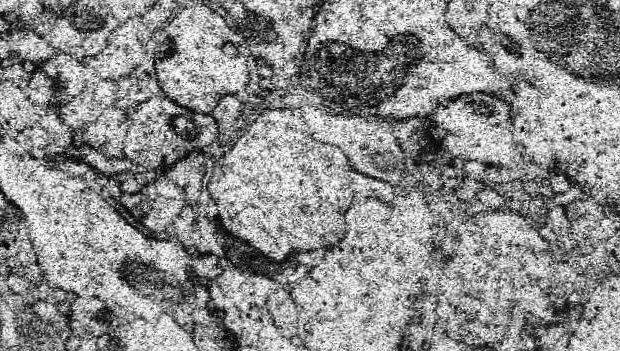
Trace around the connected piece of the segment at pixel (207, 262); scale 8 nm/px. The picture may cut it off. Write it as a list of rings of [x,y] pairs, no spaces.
[[[210,253],[196,255],[196,257],[192,259],[192,269],[194,269],[194,273],[196,273],[198,277],[202,277],[202,279],[210,279],[210,281],[218,279],[220,273],[222,273],[222,267],[218,265],[216,257],[210,255]]]

